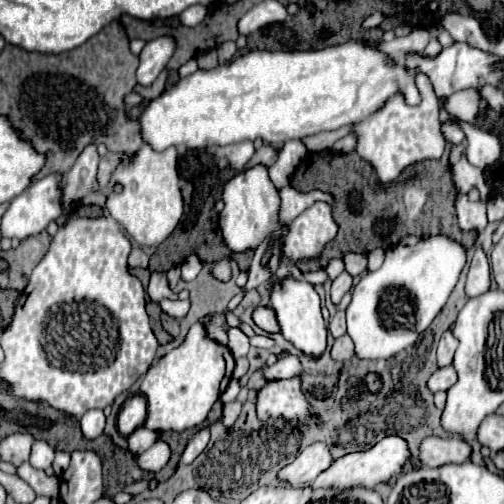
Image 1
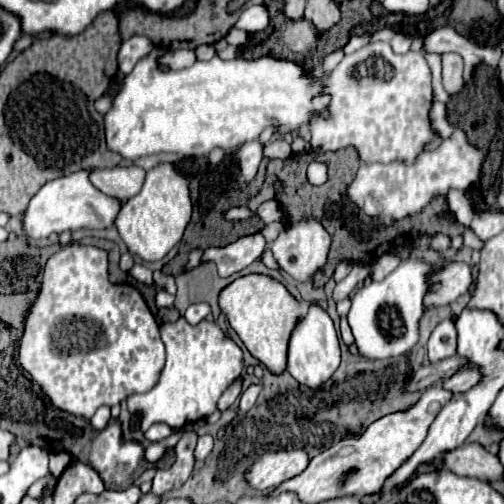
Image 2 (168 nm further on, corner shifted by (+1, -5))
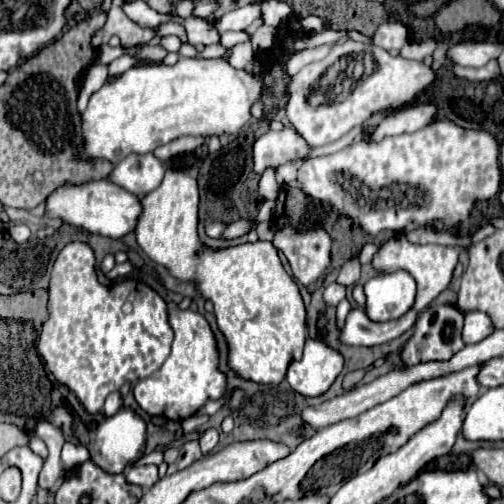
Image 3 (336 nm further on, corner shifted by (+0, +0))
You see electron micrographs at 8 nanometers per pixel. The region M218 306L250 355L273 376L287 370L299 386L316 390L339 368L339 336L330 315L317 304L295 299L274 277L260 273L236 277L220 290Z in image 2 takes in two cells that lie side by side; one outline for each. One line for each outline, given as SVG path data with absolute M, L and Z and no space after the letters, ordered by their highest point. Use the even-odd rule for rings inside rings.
M250 273L236 277L220 290L218 306L244 347L267 372L279 376L287 370L289 340L296 325L306 316L310 308L309 302L295 299L288 288L274 277Z
M310 304L306 316L296 325L289 340L287 351L287 371L293 380L303 388L316 390L335 374L340 366L340 344L337 330L334 328L333 320L327 311L317 304Z

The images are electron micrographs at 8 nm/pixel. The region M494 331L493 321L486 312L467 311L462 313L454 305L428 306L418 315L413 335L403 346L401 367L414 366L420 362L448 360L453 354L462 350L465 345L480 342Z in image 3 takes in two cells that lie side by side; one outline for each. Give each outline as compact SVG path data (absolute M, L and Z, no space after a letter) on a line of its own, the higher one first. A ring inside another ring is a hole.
M454 305L428 306L418 315L413 335L400 351L400 355L403 353L403 363L400 362L400 366L414 366L420 362L448 360L466 345L462 340L463 326L464 313Z
M467 311L464 313L462 340L466 345L480 342L494 331L493 321L486 312Z

